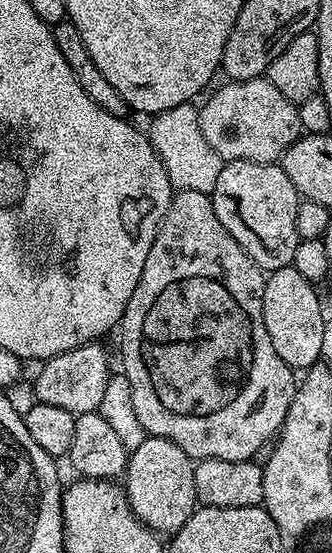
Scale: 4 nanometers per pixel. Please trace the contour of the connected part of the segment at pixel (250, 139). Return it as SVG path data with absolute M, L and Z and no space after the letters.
M265 78L225 83L205 97L206 105L201 105L198 113L200 130L204 138L208 138L208 146L212 146L212 150L226 162L247 160L272 164L281 161L288 146L303 135L298 105L288 102L288 98L284 98L284 94Z

